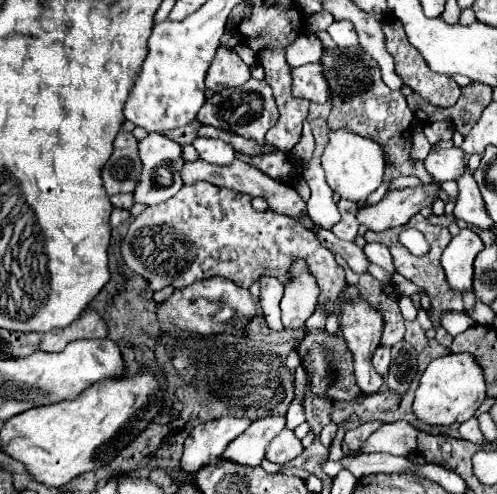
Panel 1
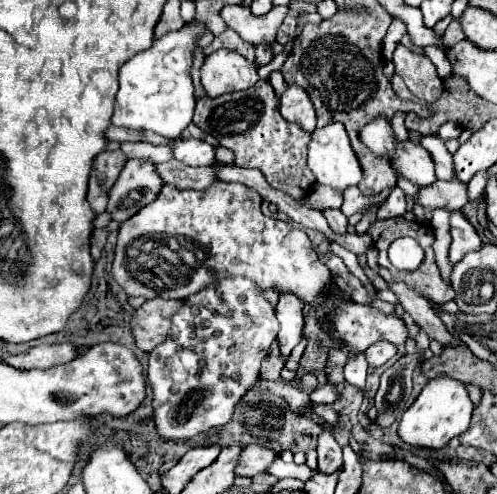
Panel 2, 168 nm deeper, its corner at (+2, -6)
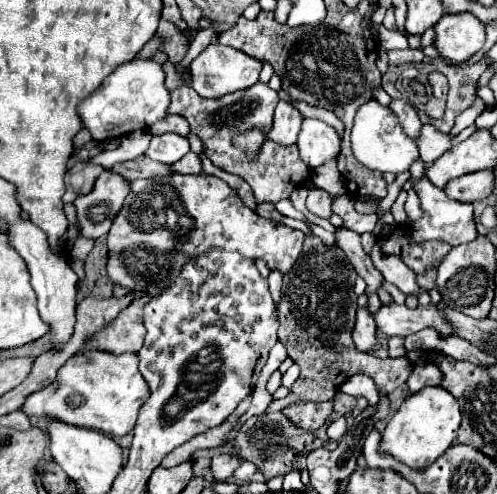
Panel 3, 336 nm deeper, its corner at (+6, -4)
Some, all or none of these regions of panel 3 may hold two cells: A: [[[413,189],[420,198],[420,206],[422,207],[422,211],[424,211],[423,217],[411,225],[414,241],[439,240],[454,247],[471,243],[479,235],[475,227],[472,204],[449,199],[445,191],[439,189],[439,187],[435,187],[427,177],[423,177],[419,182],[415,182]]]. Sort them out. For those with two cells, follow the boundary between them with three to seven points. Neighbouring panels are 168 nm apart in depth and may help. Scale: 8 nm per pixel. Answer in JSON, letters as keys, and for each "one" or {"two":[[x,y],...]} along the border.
{"A":"one"}

